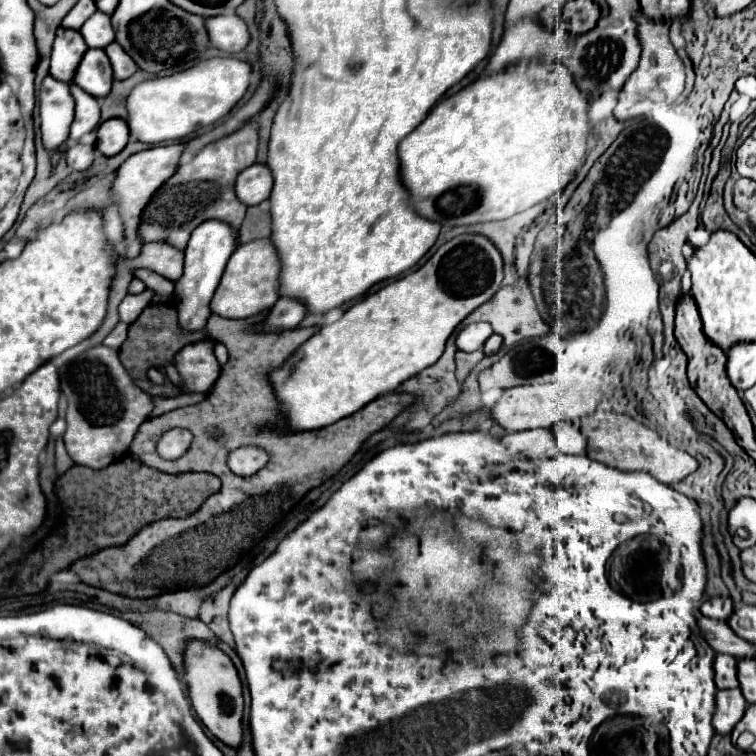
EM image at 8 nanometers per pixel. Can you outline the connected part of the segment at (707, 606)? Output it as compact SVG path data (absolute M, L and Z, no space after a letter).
M716 596L716 598L712 598L712 600L708 600L708 602L704 602L702 604L702 608L700 608L700 612L704 614L704 616L708 616L708 618L714 618L714 620L728 620L730 618L730 614L734 612L734 606L732 606L732 600L726 596L726 598L722 598L722 596Z

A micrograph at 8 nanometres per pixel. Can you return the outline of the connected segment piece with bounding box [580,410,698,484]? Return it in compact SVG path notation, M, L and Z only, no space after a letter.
M596 410L594 414L582 418L580 430L588 440L586 454L594 460L606 462L608 466L614 466L620 470L642 470L642 472L652 474L654 478L658 478L664 484L682 482L682 478L686 478L688 474L698 470L698 462L694 456L672 446L656 430L646 428L642 422L634 420L628 414Z

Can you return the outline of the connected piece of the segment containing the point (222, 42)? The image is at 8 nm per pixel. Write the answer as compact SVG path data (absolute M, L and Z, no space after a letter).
M238 14L214 16L206 20L210 42L222 52L242 52L250 44L250 30Z

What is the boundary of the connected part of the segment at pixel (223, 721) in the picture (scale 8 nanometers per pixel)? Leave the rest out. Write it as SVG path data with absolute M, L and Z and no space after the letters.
M192 640L184 648L184 678L188 684L192 708L196 710L202 724L224 744L238 746L242 742L244 696L234 662L216 644Z

